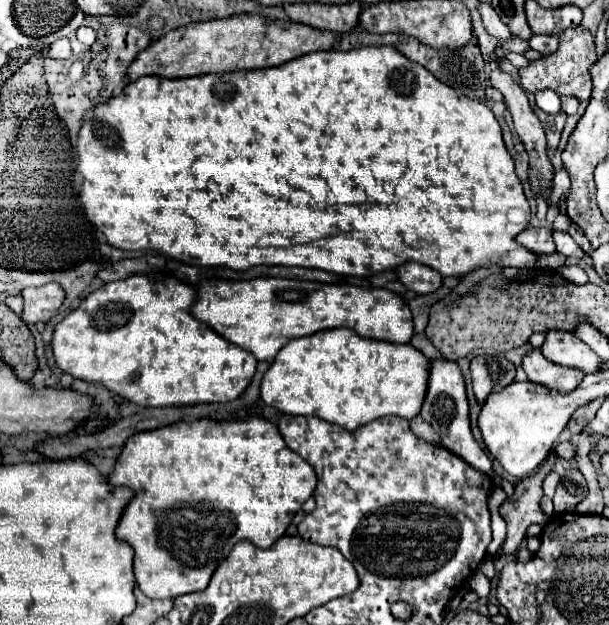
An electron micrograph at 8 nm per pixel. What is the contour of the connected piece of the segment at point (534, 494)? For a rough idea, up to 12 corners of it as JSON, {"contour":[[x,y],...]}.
{"contour":[[540,473],[522,479],[500,507],[508,525],[498,557],[512,557],[526,529],[546,525]]}

